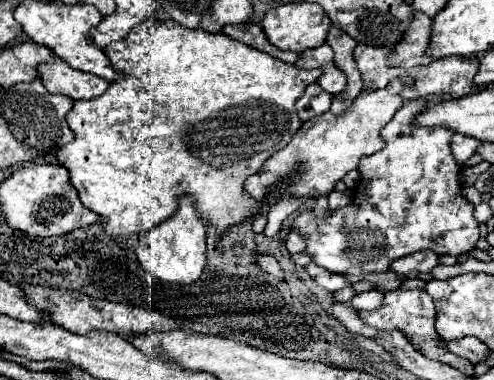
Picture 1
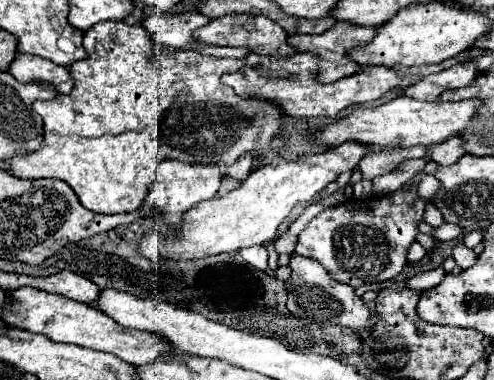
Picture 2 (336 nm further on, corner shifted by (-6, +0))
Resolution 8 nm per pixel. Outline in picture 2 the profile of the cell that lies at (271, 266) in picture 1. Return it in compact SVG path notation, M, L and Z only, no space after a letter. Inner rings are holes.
M249 246L249 248L239 250L239 254L245 258L247 264L259 270L267 270L267 248L265 246Z

